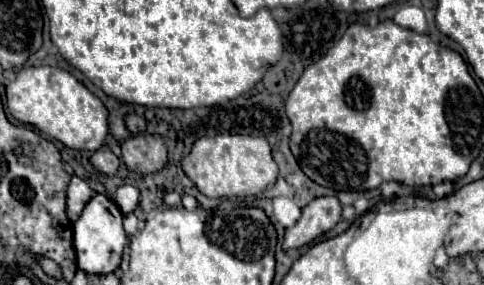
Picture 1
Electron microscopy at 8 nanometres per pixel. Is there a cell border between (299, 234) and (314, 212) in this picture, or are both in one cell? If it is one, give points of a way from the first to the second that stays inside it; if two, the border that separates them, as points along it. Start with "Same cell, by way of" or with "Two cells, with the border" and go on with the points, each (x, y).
Same cell, by way of (306, 217)

